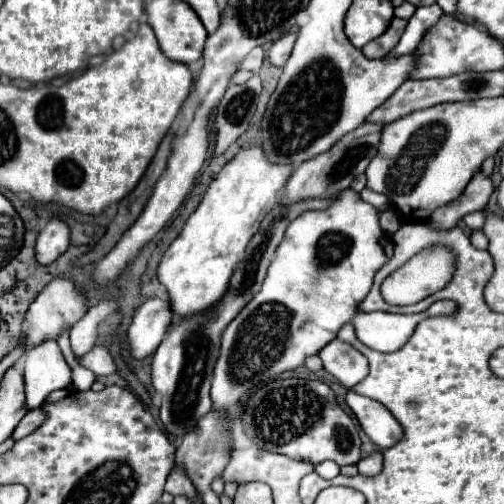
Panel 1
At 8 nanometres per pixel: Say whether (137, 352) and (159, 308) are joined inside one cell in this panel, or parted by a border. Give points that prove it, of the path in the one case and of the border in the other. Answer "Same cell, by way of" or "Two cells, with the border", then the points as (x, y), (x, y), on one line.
Same cell, by way of (146, 310)

